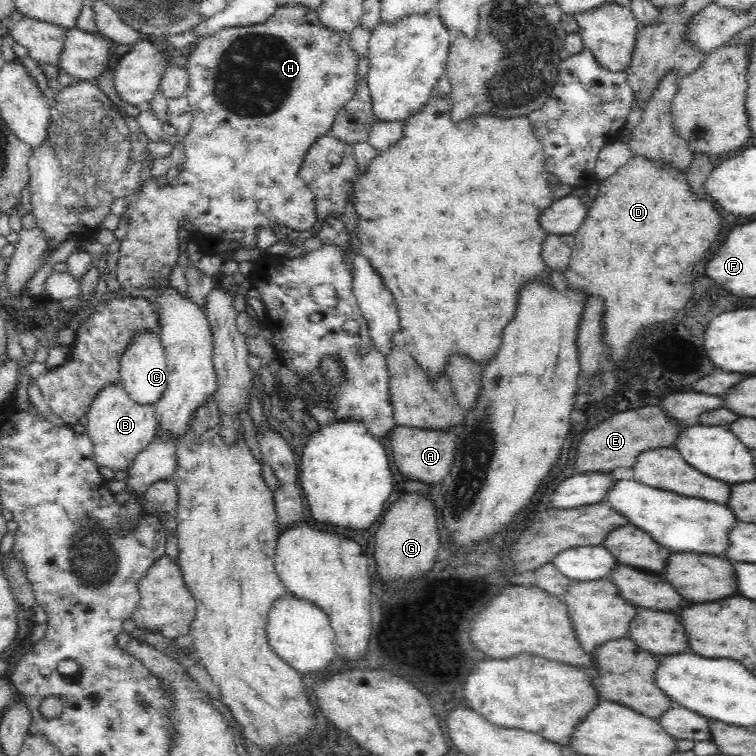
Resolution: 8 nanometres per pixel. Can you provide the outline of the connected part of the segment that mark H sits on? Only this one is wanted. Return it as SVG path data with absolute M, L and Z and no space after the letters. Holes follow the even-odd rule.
M277 5L274 14L264 20L264 24L252 24L242 27L228 27L221 31L215 32L212 36L199 39L196 45L188 51L187 73L189 74L189 83L185 96L189 100L192 111L192 123L189 132L182 139L184 145L184 162L181 163L181 172L175 178L173 185L162 188L160 192L156 192L157 180L151 176L133 195L131 205L127 210L129 218L129 228L126 232L126 238L120 244L119 259L116 266L116 279L124 290L152 288L158 278L166 278L172 272L172 266L177 264L178 260L178 242L176 240L176 232L182 224L188 222L194 224L198 228L198 232L202 236L208 238L200 238L206 242L200 242L202 252L204 254L220 254L218 258L221 262L232 259L233 255L239 250L253 250L256 246L256 230L258 228L273 228L284 225L294 231L308 231L314 226L316 218L316 199L312 188L306 185L306 182L299 177L299 171L304 160L308 148L312 146L314 140L320 136L324 136L330 132L334 119L338 111L348 102L357 91L358 74L356 66L358 66L359 55L350 48L350 35L348 32L333 30L326 28L321 23L318 11L314 8L295 5ZM148 202L158 202L156 206L166 206L166 208L150 208Z

